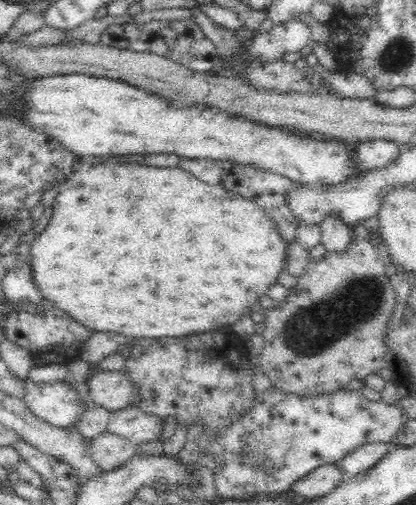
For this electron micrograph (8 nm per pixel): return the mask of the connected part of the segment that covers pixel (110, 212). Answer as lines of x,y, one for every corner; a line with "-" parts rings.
114,157
103,159
99,164
84,164
80,170
67,176
56,191
48,225
31,242
30,269
40,298
46,299
60,311
64,310
66,315
70,314
90,332
114,332
130,338
159,339
186,336
190,332
210,332
224,324
234,324
240,316
250,314
250,306
254,306
252,302
258,302
258,298
266,294
270,284
274,284
274,280
282,272
288,246
288,241
278,236
277,227
268,220
264,210
244,200
242,195
226,192
222,186
208,186
200,182
192,173
183,171
178,166
146,167
142,162
121,162

